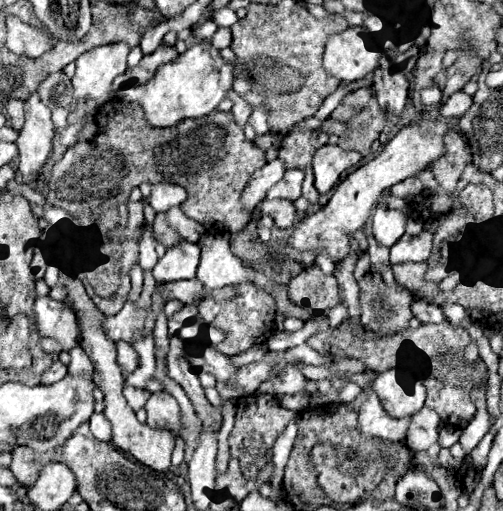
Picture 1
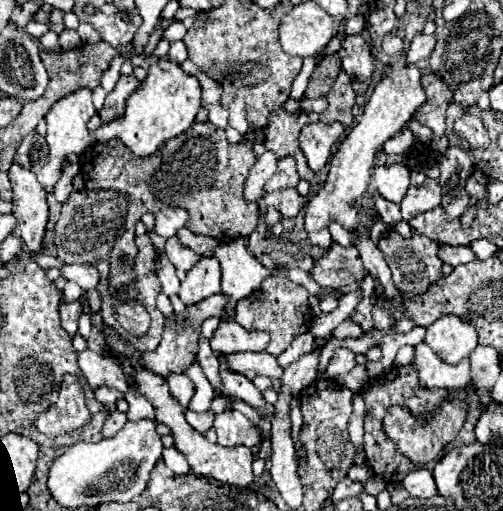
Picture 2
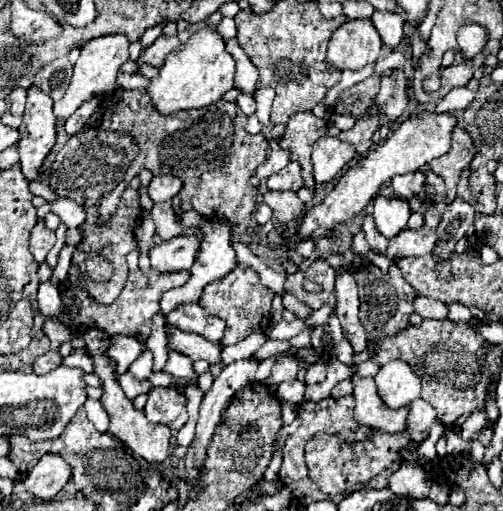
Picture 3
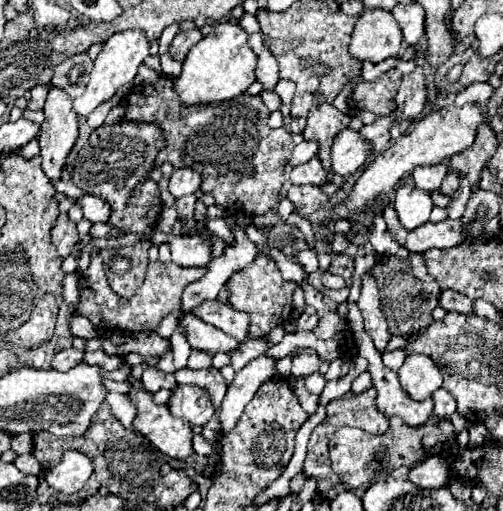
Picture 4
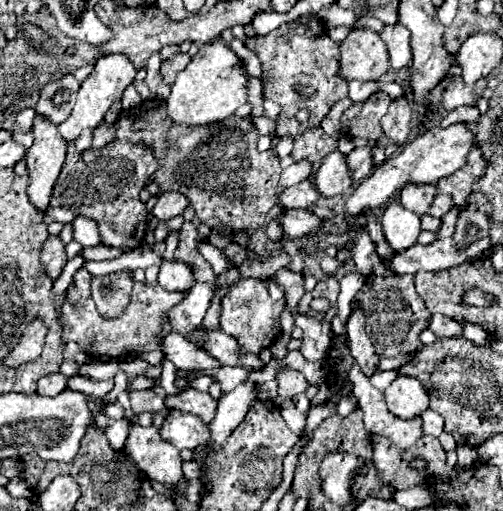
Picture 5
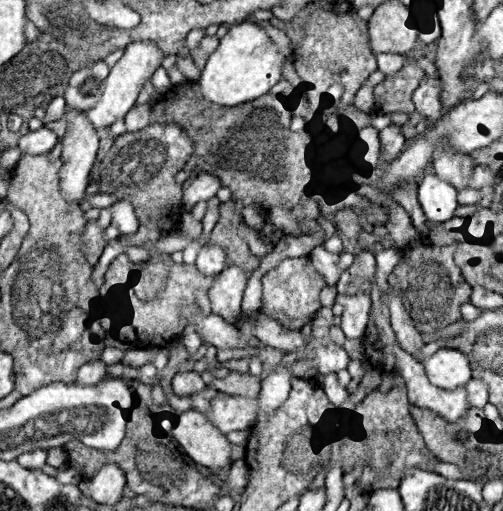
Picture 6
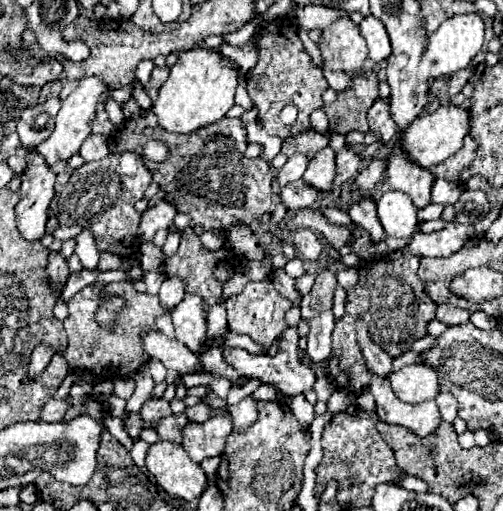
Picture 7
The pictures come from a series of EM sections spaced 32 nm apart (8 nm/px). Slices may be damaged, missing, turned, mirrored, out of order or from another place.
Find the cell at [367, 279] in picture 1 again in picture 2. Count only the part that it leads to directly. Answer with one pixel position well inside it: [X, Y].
[413, 262]

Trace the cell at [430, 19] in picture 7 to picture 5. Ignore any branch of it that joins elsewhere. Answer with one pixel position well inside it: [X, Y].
[468, 23]

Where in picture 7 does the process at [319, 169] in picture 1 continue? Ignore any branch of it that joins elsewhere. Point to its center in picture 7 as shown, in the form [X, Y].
[320, 172]

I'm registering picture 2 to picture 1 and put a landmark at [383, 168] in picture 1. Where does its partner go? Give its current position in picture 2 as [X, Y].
[369, 130]

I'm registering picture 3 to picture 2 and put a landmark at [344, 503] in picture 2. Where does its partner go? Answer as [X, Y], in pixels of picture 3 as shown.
[243, 509]

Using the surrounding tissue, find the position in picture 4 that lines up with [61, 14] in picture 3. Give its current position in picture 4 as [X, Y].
[81, 9]

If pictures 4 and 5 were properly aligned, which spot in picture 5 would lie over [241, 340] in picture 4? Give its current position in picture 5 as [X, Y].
[228, 363]

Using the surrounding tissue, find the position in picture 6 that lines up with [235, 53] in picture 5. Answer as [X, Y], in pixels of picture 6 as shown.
[264, 33]

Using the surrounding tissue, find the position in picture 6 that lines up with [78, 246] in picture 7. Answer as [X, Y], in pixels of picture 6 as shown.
[118, 213]

